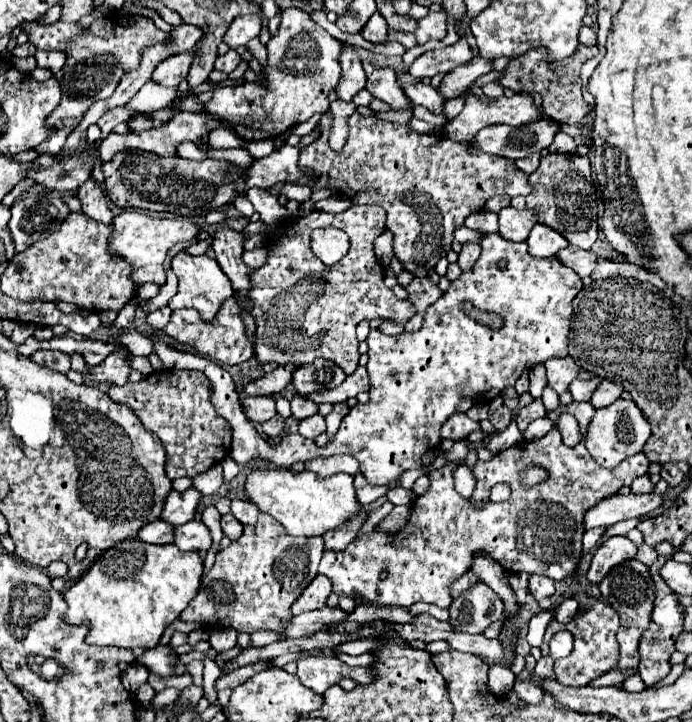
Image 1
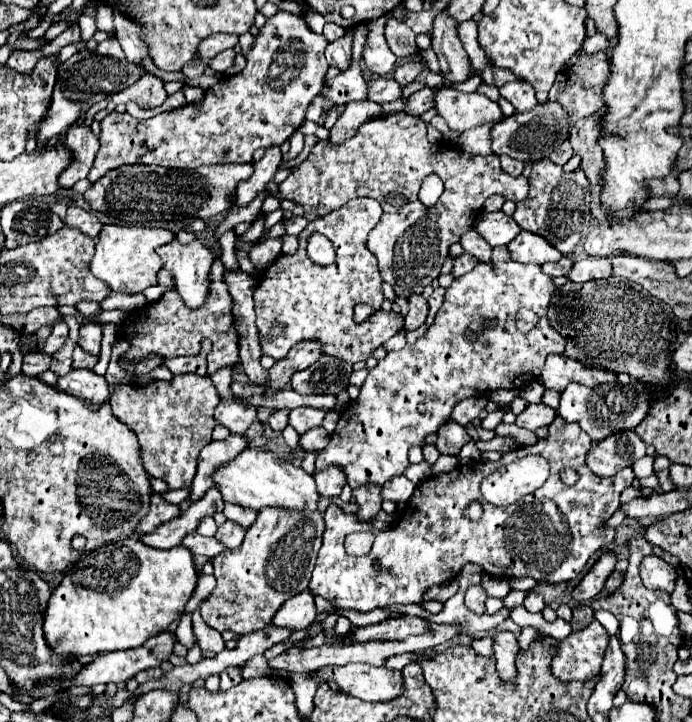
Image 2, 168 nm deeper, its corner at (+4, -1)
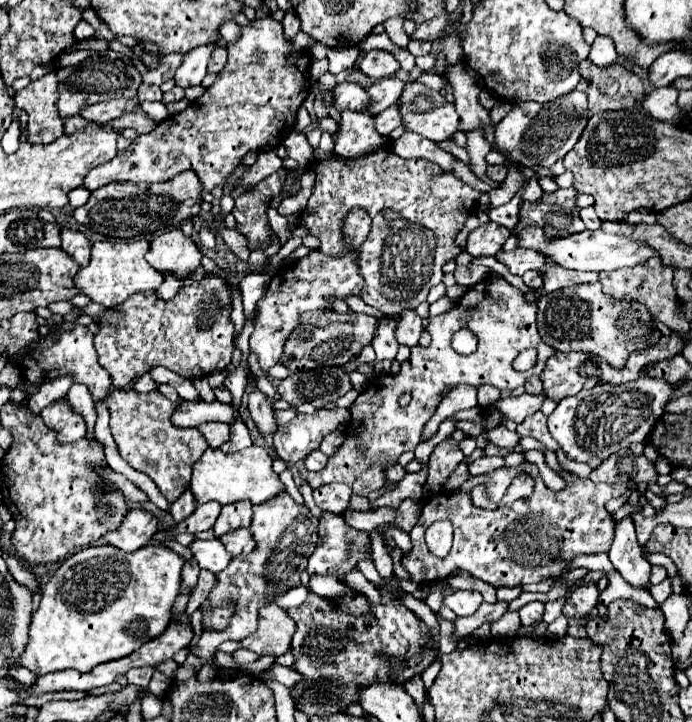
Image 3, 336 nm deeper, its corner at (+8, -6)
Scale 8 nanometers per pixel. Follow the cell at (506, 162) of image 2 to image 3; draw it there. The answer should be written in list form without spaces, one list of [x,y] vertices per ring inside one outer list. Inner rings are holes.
[[[490,165],[490,167],[486,169],[486,173],[488,173],[488,177],[490,177],[492,181],[504,183],[504,179],[506,179],[506,175],[508,175],[508,169],[506,169],[504,165]]]

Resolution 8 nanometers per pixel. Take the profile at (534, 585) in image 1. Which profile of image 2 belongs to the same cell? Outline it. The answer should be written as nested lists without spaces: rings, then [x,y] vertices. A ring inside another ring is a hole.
[[[532,590],[528,596],[526,596],[526,600],[524,600],[524,608],[528,610],[528,612],[542,612],[544,610],[544,598],[542,598],[542,594],[540,592],[536,592],[536,590]]]

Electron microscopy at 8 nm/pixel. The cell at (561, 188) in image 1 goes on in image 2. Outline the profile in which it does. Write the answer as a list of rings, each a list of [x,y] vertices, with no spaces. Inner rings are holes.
[[[548,158],[532,166],[530,192],[524,200],[516,204],[512,218],[522,230],[544,236],[562,254],[574,252],[574,248],[586,238],[590,228],[590,184],[584,172],[578,168],[574,172],[564,172],[562,166],[552,164]]]

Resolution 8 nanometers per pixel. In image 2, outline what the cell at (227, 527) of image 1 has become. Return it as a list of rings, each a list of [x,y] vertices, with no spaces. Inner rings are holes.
[[[224,522],[218,532],[216,532],[216,538],[226,546],[226,548],[238,548],[244,540],[244,534],[246,530],[242,526],[236,526],[234,522]]]

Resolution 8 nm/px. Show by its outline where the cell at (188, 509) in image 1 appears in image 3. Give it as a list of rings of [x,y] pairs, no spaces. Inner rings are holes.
[[[132,509],[128,519],[124,519],[124,523],[116,531],[110,531],[110,535],[104,539],[122,551],[136,551],[152,541],[152,535],[158,531],[158,527],[160,523],[150,511]]]

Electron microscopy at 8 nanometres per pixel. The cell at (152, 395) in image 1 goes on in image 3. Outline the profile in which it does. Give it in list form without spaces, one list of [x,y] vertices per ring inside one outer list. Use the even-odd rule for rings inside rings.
[[[114,389],[106,397],[110,411],[110,429],[114,441],[120,449],[120,455],[138,471],[152,477],[162,495],[172,503],[182,491],[190,485],[192,465],[202,457],[208,449],[204,435],[192,429],[180,429],[172,423],[172,413],[180,409],[184,399],[172,403],[160,395],[160,391],[150,391],[148,395],[140,395],[134,389]]]

